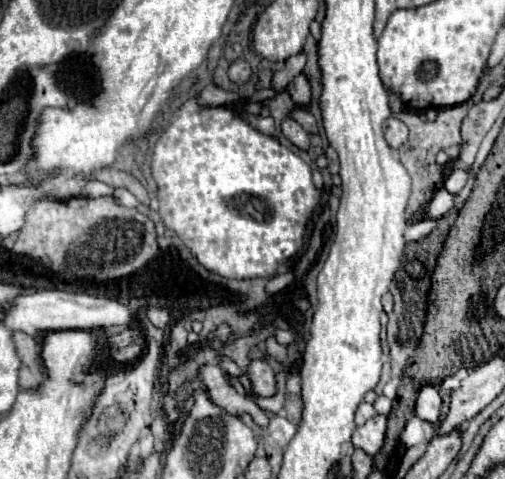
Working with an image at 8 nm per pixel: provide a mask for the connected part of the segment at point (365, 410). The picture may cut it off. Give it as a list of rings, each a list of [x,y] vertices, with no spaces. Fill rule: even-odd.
[[[362,402],[362,404],[358,406],[358,410],[356,410],[356,424],[358,424],[358,426],[362,426],[362,424],[364,424],[366,420],[370,420],[372,416],[376,416],[374,406],[372,406],[372,404]]]

